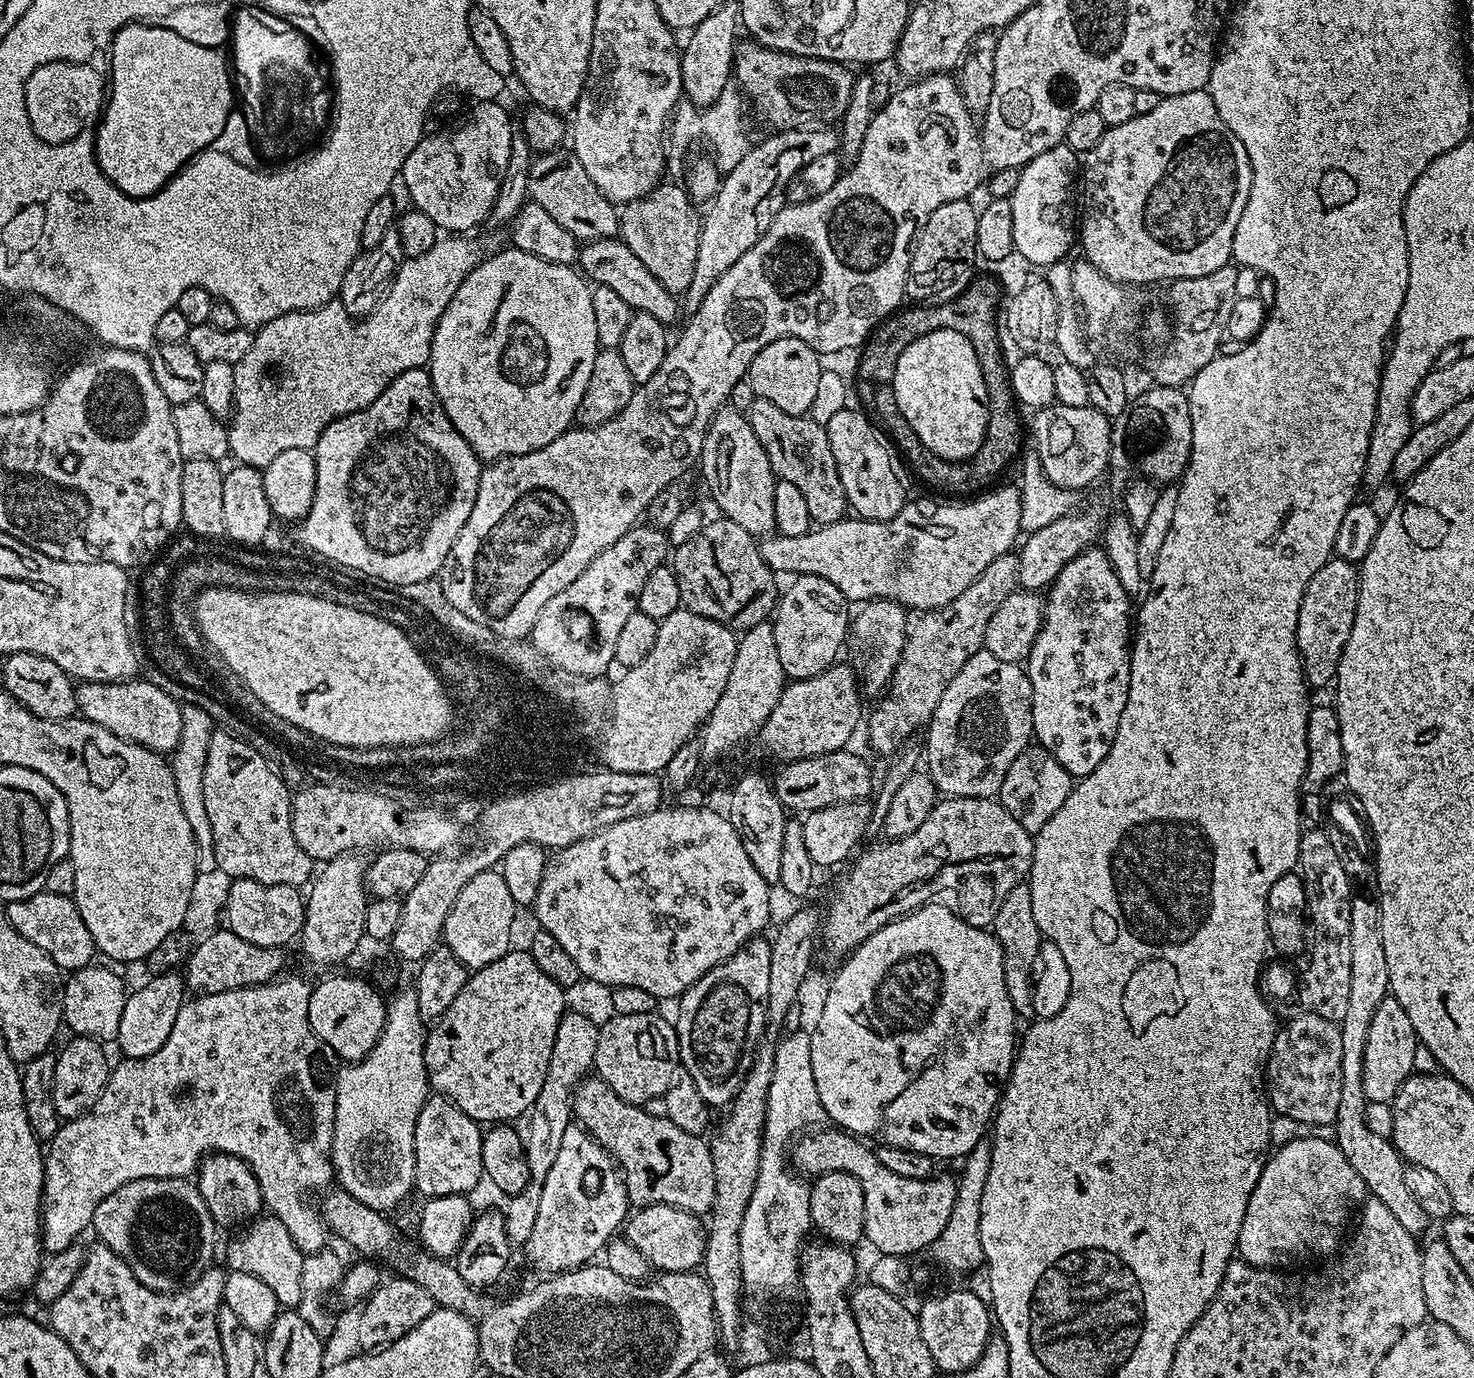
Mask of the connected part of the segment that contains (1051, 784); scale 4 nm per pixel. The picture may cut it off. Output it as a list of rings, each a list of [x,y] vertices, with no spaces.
[[[1029,746],[1014,758],[1010,770],[1006,770],[1004,781],[998,793],[998,799],[1001,806],[1030,833],[1038,833],[1054,814],[1058,814],[1062,802],[1072,793],[1074,787],[1074,778],[1066,770],[1062,770],[1054,759],[1054,754],[1050,754],[1045,748],[1039,746]]]

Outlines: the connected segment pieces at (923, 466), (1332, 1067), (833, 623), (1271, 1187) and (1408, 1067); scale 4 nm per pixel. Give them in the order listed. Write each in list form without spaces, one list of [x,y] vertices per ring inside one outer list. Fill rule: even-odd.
[[[1004,382],[1004,388],[987,388],[988,394],[988,426],[983,445],[971,460],[952,461],[938,458],[933,452],[926,451],[916,435],[914,442],[897,442],[895,449],[901,457],[916,470],[917,474],[934,488],[941,488],[946,494],[962,494],[972,496],[989,487],[992,481],[1018,452],[1018,437],[1022,428],[1017,412],[1012,408],[1016,399],[1012,390],[1012,382]],[[903,454],[903,456],[902,456]],[[992,481],[992,482],[991,482]]]
[[[1312,1012],[1299,1014],[1281,1027],[1268,1055],[1266,1091],[1270,1107],[1278,1116],[1294,1118],[1307,1124],[1332,1124],[1338,1114],[1338,1097],[1342,1095],[1342,1034],[1333,1021]]]
[[[796,576],[788,589],[783,589],[779,597],[771,621],[774,630],[774,646],[778,646],[778,659],[782,662],[782,670],[789,681],[805,680],[822,674],[827,668],[837,663],[840,647],[845,647],[850,636],[850,608],[849,601],[844,599],[842,590],[838,586],[826,582],[826,578],[817,576]]]
[[[1302,1138],[1281,1144],[1267,1157],[1258,1178],[1258,1186],[1254,1186],[1254,1194],[1250,1194],[1236,1243],[1239,1259],[1255,1268],[1284,1270],[1289,1266],[1307,1265],[1304,1264],[1307,1260],[1316,1260],[1319,1256],[1331,1257],[1341,1247],[1340,1235],[1343,1234],[1348,1219],[1351,1216],[1353,1219],[1354,1213],[1365,1199],[1366,1189],[1362,1178],[1358,1178],[1354,1166],[1346,1162],[1346,1154],[1342,1154],[1342,1150],[1332,1140]]]
[[[1392,995],[1382,998],[1374,1010],[1370,1021],[1370,1034],[1366,1037],[1366,1054],[1362,1062],[1362,1086],[1366,1089],[1368,1102],[1386,1102],[1391,1104],[1398,1094],[1402,1082],[1414,1072],[1414,1052],[1418,1045],[1414,1026],[1410,1026],[1410,1017],[1406,1010]]]

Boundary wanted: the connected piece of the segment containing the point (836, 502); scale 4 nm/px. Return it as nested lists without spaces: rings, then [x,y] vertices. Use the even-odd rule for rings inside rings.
[[[759,398],[754,400],[746,415],[758,442],[762,442],[762,450],[766,450],[766,458],[770,458],[777,480],[791,482],[805,496],[813,525],[833,524],[845,519],[849,511],[848,499],[842,478],[838,478],[838,466],[834,462],[834,450],[830,450],[827,427],[809,415],[786,414],[786,410],[778,410],[774,402]]]

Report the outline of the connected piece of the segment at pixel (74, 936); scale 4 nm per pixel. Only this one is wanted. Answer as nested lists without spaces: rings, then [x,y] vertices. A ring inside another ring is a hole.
[[[42,891],[25,900],[9,900],[6,907],[14,930],[34,942],[61,970],[87,968],[95,961],[92,959],[97,959],[94,938],[90,938],[90,930],[86,930],[86,922],[82,922],[82,914],[78,914],[78,906],[71,896]]]

